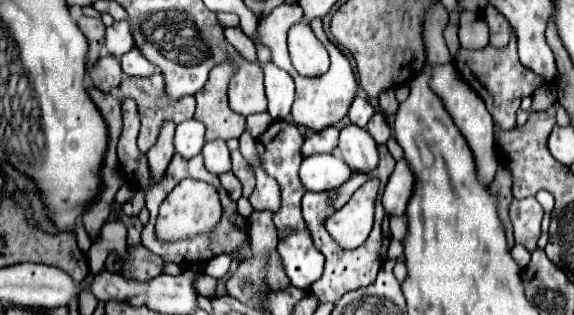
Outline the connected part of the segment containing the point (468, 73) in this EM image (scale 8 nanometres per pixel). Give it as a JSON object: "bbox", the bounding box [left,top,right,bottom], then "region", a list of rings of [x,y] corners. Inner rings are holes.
{"bbox":[455,35,545,129],"region":[[[515,35],[511,37],[507,49],[493,49],[493,47],[483,47],[479,51],[469,51],[469,49],[459,49],[455,57],[455,65],[461,71],[463,79],[479,93],[479,97],[485,101],[487,111],[493,115],[495,123],[501,129],[513,129],[515,127],[515,113],[519,109],[519,103],[523,97],[531,95],[539,85],[545,83],[539,75],[533,75],[525,65],[521,65],[517,57],[517,39]],[[487,77],[489,77],[489,89],[487,89]]]}

